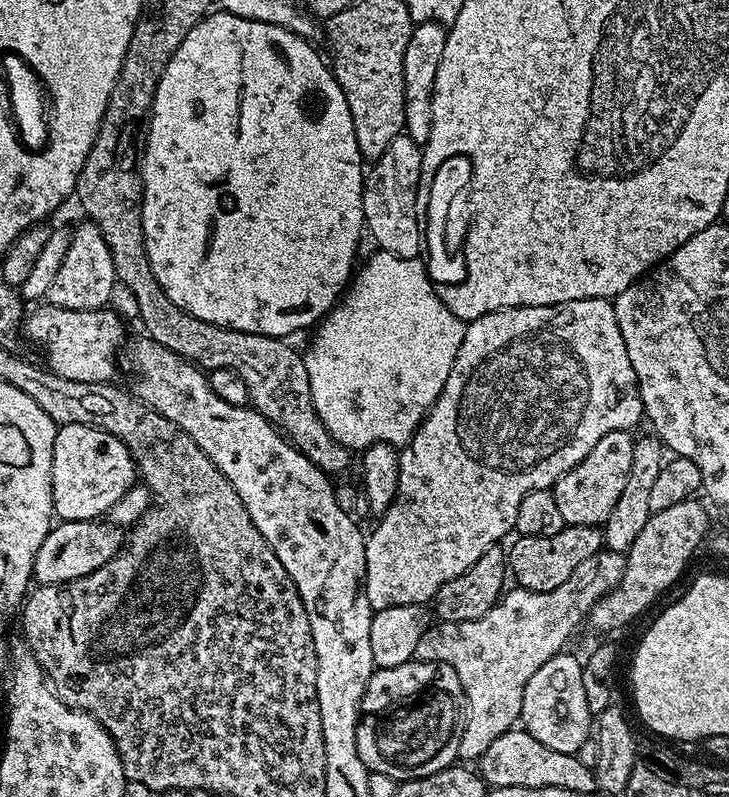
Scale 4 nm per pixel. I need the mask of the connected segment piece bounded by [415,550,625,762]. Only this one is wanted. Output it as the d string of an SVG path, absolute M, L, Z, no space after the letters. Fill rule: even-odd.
M602 550L586 558L586 562L582 562L582 566L578 566L578 570L574 570L574 574L555 590L535 592L512 586L482 618L470 622L440 620L425 630L418 640L415 659L450 666L458 674L458 682L462 682L466 694L468 713L464 716L460 739L461 761L479 761L496 739L517 727L526 682L534 678L542 662L563 649L560 647L567 642L572 631L587 621L592 607L618 586L624 557L622 552Z

